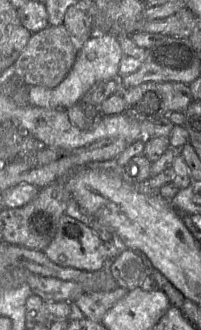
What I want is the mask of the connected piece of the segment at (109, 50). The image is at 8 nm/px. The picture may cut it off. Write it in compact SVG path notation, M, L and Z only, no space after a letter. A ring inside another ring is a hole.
M92 33L79 44L75 62L66 78L55 88L43 86L27 87L27 102L30 106L52 109L67 109L81 102L83 96L97 83L114 80L118 77L122 50L117 35Z

